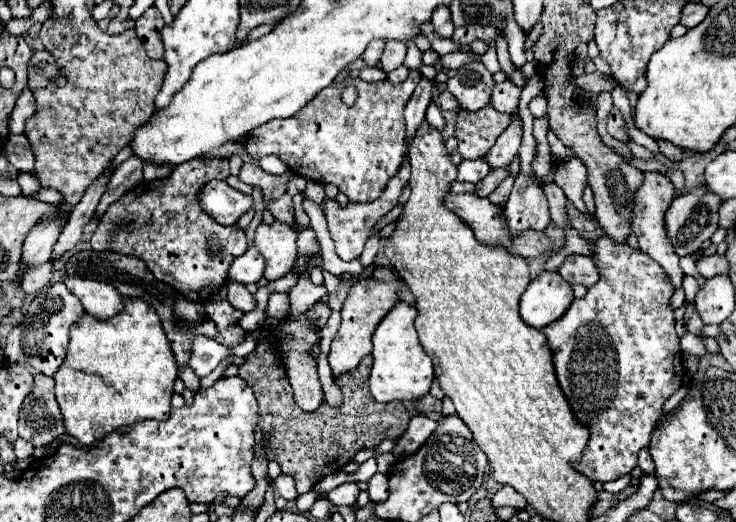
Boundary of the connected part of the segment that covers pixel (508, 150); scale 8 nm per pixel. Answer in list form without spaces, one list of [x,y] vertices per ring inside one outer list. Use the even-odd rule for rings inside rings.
[[[514,112],[508,128],[498,136],[496,144],[494,144],[494,146],[490,148],[490,152],[486,154],[486,162],[488,162],[492,168],[508,166],[508,164],[512,162],[512,158],[518,154],[520,140],[522,140],[522,120],[520,120],[518,112]]]

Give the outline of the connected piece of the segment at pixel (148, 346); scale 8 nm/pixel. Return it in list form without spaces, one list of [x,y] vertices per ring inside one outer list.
[[[124,298],[124,310],[112,318],[94,318],[82,314],[70,328],[70,344],[64,364],[54,374],[54,394],[60,404],[68,436],[78,438],[82,444],[94,444],[120,426],[134,424],[138,420],[166,420],[170,416],[170,398],[174,394],[174,380],[178,378],[178,366],[170,348],[170,342],[162,330],[160,318],[154,308],[140,298]]]

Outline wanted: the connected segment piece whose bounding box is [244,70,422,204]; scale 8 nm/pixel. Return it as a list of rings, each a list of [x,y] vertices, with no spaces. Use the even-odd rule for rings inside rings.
[[[414,70],[402,84],[392,84],[388,80],[382,80],[380,84],[366,84],[360,78],[346,78],[340,84],[334,82],[318,92],[318,96],[314,96],[314,100],[310,100],[310,104],[292,118],[270,120],[270,124],[262,124],[262,128],[250,132],[244,138],[246,154],[252,160],[272,154],[288,164],[288,168],[298,176],[338,186],[350,202],[372,202],[384,192],[388,180],[400,170],[406,158],[408,140],[404,106],[408,104],[420,76],[422,74]],[[354,82],[358,84],[358,100],[352,108],[348,108],[340,100],[340,94]]]

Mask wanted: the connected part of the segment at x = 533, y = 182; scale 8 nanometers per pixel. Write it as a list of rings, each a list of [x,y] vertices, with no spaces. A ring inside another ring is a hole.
[[[522,172],[516,176],[512,194],[504,206],[512,234],[520,234],[524,230],[542,232],[550,224],[548,200],[542,186],[544,182],[536,176],[526,176]]]

